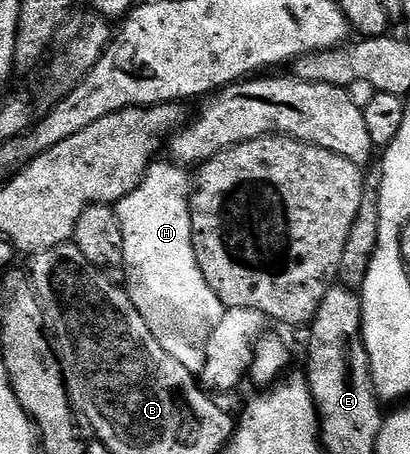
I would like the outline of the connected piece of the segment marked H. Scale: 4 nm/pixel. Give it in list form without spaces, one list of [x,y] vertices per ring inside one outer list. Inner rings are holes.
[[[153,162],[142,183],[115,205],[127,248],[126,287],[162,346],[182,366],[200,374],[204,370],[210,336],[226,309],[210,282],[206,282],[196,253],[190,176],[179,163],[160,163]]]

